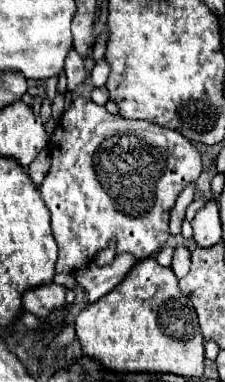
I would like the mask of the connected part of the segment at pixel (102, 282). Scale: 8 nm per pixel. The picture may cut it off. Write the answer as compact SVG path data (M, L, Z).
M117 254L115 260L107 266L83 266L81 270L75 272L77 278L77 286L85 292L89 302L99 300L101 296L105 296L107 292L111 292L125 276L127 272L137 264L135 256L131 254Z

